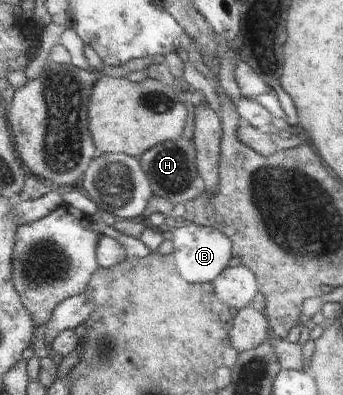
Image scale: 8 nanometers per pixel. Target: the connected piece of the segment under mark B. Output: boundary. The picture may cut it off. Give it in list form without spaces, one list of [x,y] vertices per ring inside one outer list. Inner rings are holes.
[[[190,222],[175,228],[169,237],[173,241],[171,254],[178,261],[178,271],[182,271],[182,276],[190,280],[190,283],[213,282],[214,278],[228,267],[228,263],[233,257],[230,238],[224,232],[212,227],[199,226]]]

